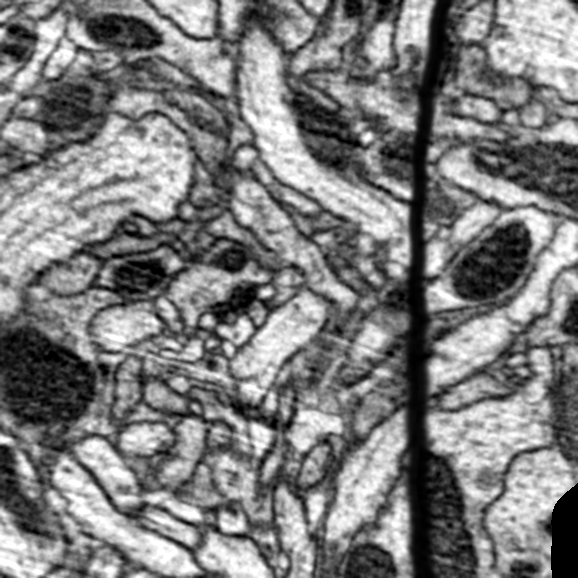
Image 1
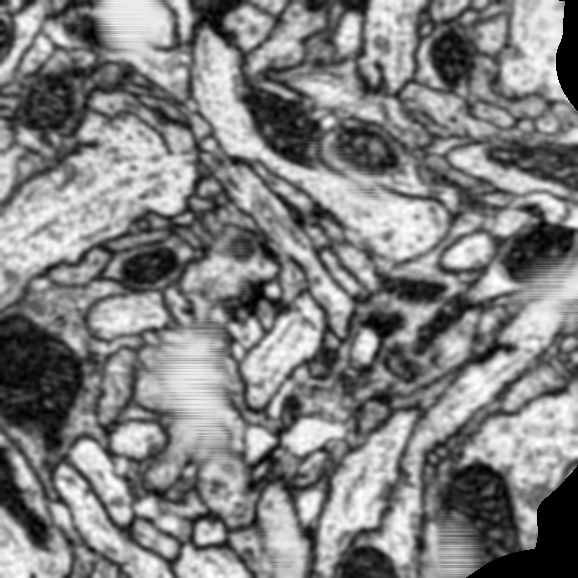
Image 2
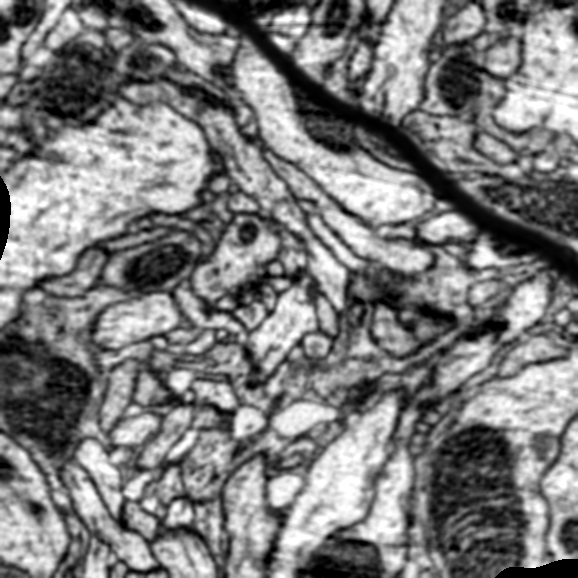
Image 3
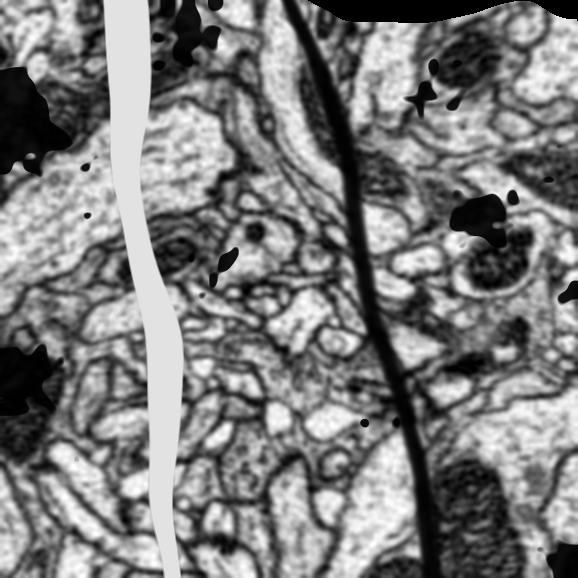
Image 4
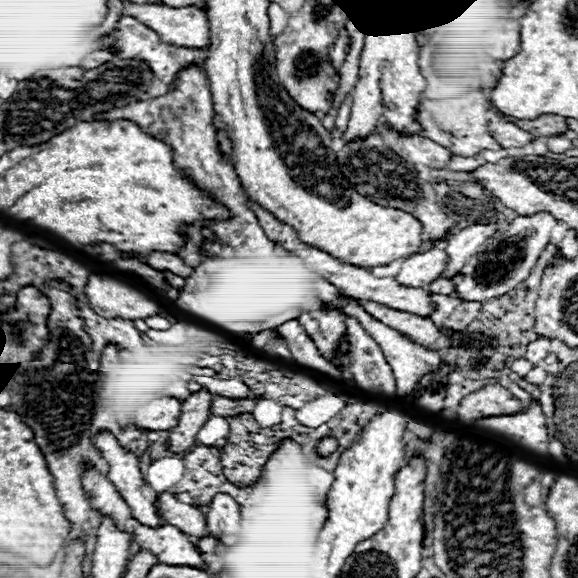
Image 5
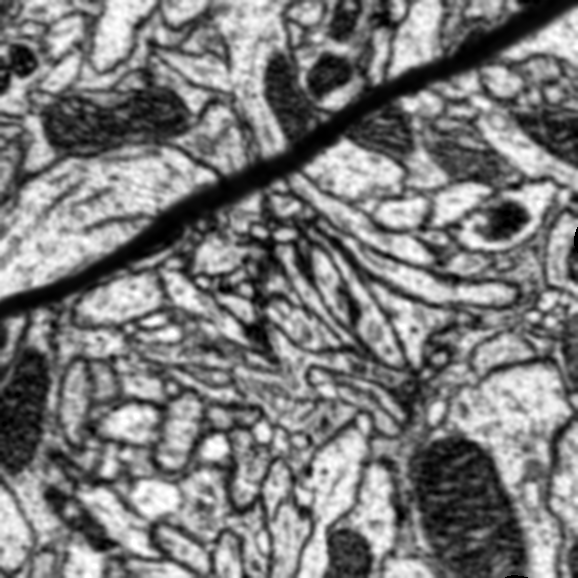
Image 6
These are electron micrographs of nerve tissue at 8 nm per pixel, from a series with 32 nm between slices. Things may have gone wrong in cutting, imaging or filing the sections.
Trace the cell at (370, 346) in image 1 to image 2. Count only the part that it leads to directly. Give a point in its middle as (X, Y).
(364, 347)

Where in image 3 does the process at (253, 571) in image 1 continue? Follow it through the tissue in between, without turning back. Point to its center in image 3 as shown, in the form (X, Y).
(187, 562)

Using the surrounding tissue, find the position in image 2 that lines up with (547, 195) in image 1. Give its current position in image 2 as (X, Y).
(560, 184)

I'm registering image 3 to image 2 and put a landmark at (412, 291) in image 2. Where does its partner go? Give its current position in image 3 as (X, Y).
(394, 255)

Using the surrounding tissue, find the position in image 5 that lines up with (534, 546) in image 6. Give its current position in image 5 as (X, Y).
(528, 551)

